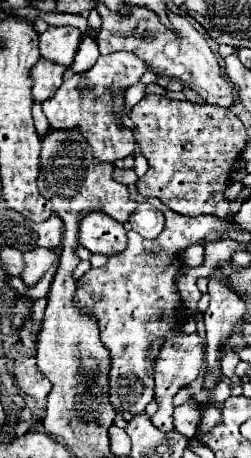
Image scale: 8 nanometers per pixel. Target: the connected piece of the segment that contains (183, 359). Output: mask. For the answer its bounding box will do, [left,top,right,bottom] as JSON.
[150,334,204,432]

